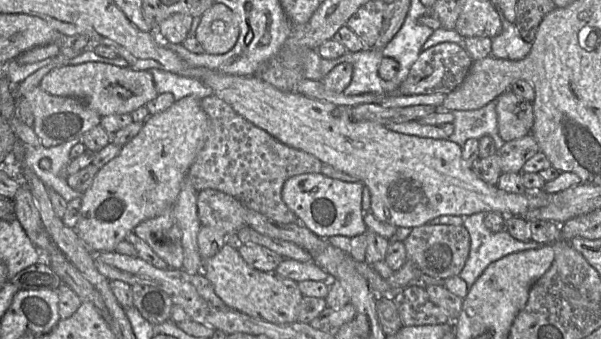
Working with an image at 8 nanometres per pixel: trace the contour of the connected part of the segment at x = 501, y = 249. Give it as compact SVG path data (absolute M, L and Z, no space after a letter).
M478 212L463 218L463 226L470 236L470 252L464 268L459 274L471 287L492 262L524 250L539 249L543 244L522 242L512 237L505 229L490 231L484 224L486 212Z

